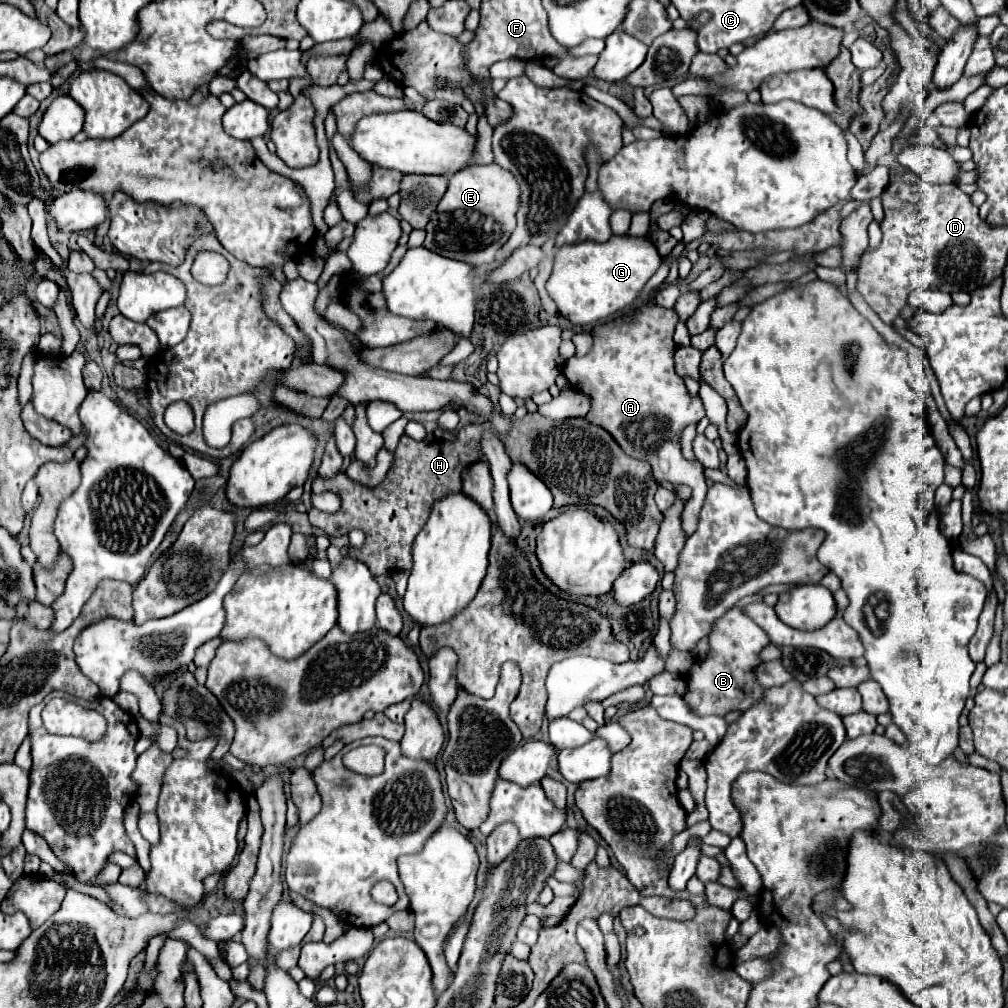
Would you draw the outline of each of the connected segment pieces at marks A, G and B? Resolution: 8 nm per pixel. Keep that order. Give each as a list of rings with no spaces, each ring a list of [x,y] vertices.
[[[654,304],[638,306],[632,310],[630,318],[618,316],[612,322],[594,326],[594,344],[590,352],[570,358],[562,372],[572,388],[592,396],[592,408],[586,414],[588,420],[608,430],[628,456],[648,460],[656,482],[668,480],[692,488],[692,495],[681,514],[682,528],[688,538],[697,528],[708,486],[704,466],[682,456],[680,430],[690,422],[700,422],[706,414],[702,400],[692,398],[684,380],[674,372],[676,344],[672,334],[676,324],[672,308],[662,310]]]
[[[612,236],[608,242],[584,240],[558,248],[546,290],[556,302],[558,312],[574,326],[598,324],[632,306],[660,262],[656,246],[644,238]]]
[[[736,606],[728,610],[724,620],[716,622],[716,628],[710,636],[712,656],[708,660],[696,662],[686,676],[688,690],[684,694],[686,702],[696,710],[696,714],[728,714],[732,710],[748,710],[756,700],[760,700],[764,688],[756,684],[754,668],[758,666],[758,652],[768,646],[770,640],[766,632],[744,612],[744,608]]]

